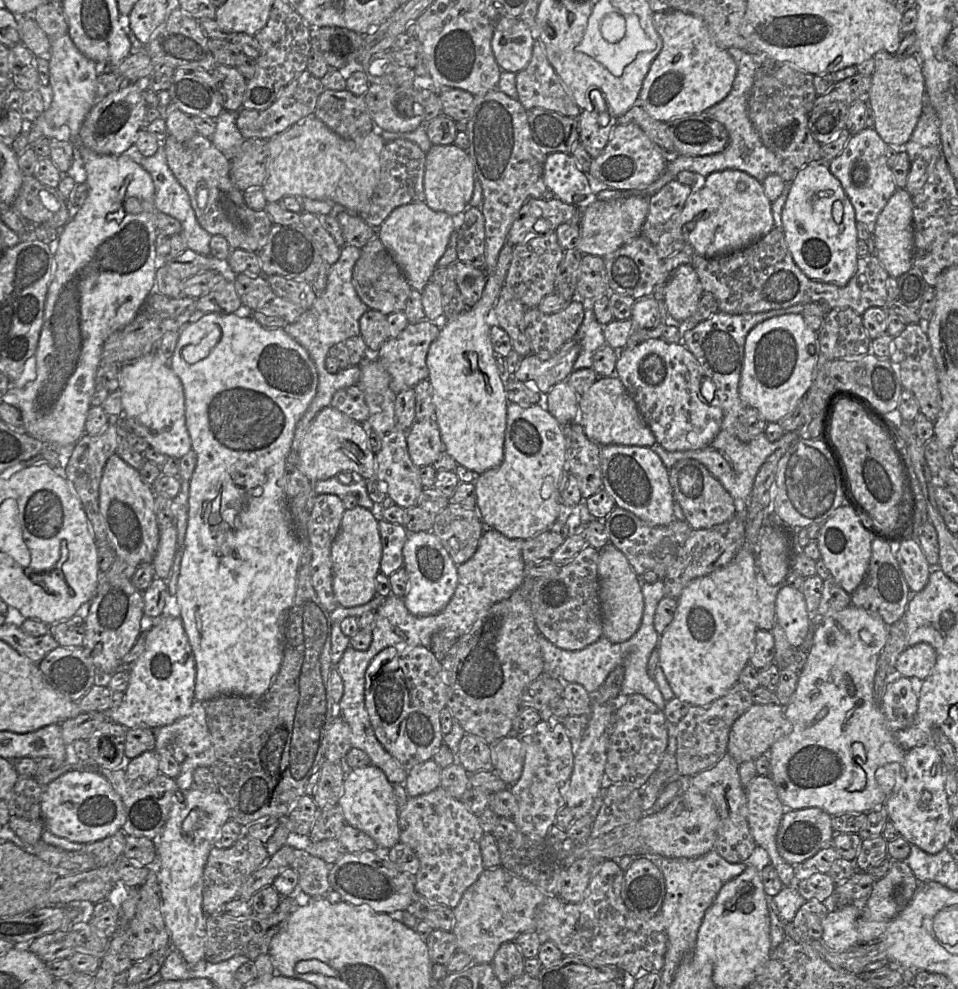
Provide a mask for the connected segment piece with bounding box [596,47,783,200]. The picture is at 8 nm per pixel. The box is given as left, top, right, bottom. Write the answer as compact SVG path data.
M730 47L727 50L737 64L737 73L732 89L722 101L703 111L709 113L724 125L729 135L727 146L722 151L714 154L700 156L680 155L674 161L667 162L664 172L650 185L636 190L615 190L607 188L596 194L598 200L613 200L631 194L638 194L649 198L667 183L675 180L677 174L683 170L689 170L703 176L708 176L716 171L737 169L750 174L761 183L768 175L777 173L783 160L763 144L748 115L748 97L757 71L755 57L740 48Z

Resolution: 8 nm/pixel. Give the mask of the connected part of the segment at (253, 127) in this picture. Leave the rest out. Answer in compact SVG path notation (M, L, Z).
M307 69L299 73L278 93L275 101L264 110L241 108L236 113L236 125L244 139L270 139L314 113L320 94L325 87L320 78L312 75Z

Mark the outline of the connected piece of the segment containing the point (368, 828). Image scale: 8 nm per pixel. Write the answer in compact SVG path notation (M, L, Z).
M369 764L348 769L338 806L343 812L346 824L369 835L382 852L386 852L400 841L399 808L393 784L377 766Z

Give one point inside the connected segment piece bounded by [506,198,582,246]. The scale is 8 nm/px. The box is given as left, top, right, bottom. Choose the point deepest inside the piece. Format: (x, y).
(537, 216)

